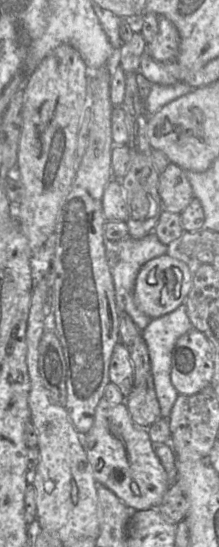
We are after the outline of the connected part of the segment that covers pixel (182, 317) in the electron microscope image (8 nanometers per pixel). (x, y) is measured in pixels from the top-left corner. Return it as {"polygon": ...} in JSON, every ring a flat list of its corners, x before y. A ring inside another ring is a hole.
{"polygon":[[183,303,173,312,159,318,152,319,142,331,142,337,146,342,149,351,151,374,155,386,157,400,160,405,161,417,170,417,173,405,179,395,171,382,171,357,172,350,182,335,193,329,193,325,187,315,186,305]]}

